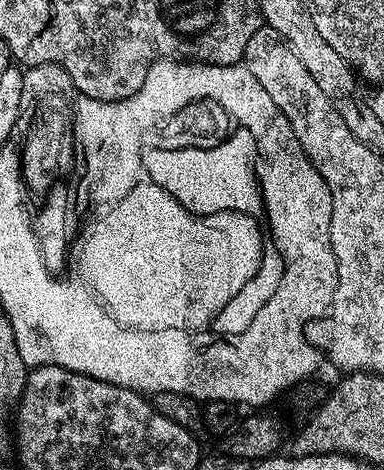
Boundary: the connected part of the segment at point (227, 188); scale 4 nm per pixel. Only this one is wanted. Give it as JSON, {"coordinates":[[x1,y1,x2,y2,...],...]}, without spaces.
{"coordinates":[[243,132,243,134,238,134,238,138,230,138,226,146,218,146,218,150,206,149,206,153,199,150,188,150,185,153,146,152,145,163,156,179,155,183,160,184,164,190,172,190,179,198,180,204,188,202,188,198,198,198,198,214,212,214,221,210,254,207,256,197,260,192,254,163,257,157,258,145,252,132]]}

